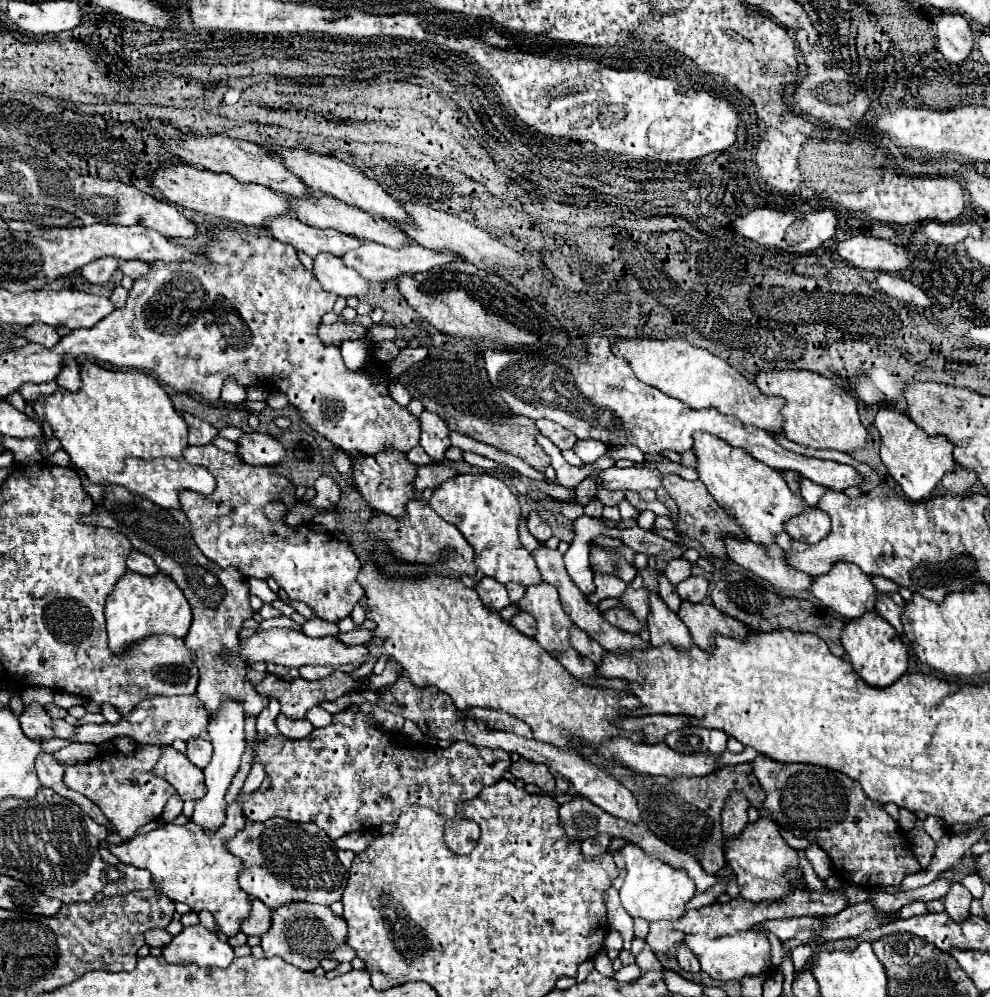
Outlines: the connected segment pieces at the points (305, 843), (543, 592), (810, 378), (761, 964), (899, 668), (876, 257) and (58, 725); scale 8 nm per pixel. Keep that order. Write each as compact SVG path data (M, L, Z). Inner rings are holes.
M282 817L264 823L248 821L242 831L226 841L226 849L242 861L238 873L240 887L270 909L290 901L310 901L320 905L340 901L350 863L356 857L352 851L340 851L320 827L312 823L292 823Z
M548 583L532 585L518 601L520 611L530 613L536 619L534 639L548 653L560 653L570 649L570 627L572 619L564 613L556 587Z
M764 371L756 377L756 385L764 395L782 395L788 405L784 407L784 435L804 447L812 449L836 449L852 453L866 445L868 429L860 423L856 399L830 379L818 373L776 373Z
M744 931L744 933L724 935L724 937L716 937L716 939L702 937L702 935L686 935L684 943L696 953L696 957L702 965L702 971L718 981L730 981L730 979L740 981L744 977L754 977L754 975L772 971L770 943L764 933Z
M864 613L858 619L852 619L842 629L840 641L850 657L854 671L860 679L872 687L888 687L896 679L900 679L908 667L908 651L900 639L900 635L884 621L878 613Z
M866 235L850 237L836 247L838 255L854 267L868 271L900 271L912 263L904 247L898 247L886 239L874 239Z
M54 719L54 731L56 731L56 737L70 739L76 733L76 727L70 725L70 723L66 723L64 719Z

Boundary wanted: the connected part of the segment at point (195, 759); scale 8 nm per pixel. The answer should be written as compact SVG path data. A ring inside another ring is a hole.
M196 737L192 741L186 741L186 757L200 769L204 769L210 763L212 757L212 743L208 739Z

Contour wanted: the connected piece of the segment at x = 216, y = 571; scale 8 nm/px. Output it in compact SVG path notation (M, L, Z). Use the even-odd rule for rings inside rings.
M124 487L104 489L104 503L94 509L92 517L86 517L84 521L124 533L132 541L134 549L150 555L156 561L158 569L172 577L172 581L184 591L188 603L192 605L192 625L184 641L196 653L196 667L200 669L196 697L200 699L202 707L208 713L214 713L220 709L222 697L228 697L242 701L246 717L256 719L260 711L268 705L268 697L254 691L254 687L246 679L246 665L238 657L238 631L242 627L242 621L252 617L252 609L248 603L248 583L244 575L234 567L228 567L224 571L216 563L206 559L196 547L192 535L180 523L176 523L172 513L154 505L152 501L132 495ZM222 647L230 649L230 661L218 661L216 655Z

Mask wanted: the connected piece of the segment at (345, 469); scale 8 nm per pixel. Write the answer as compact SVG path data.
M336 453L336 455L332 455L332 459L334 459L334 467L336 467L342 475L348 475L348 473L350 473L352 461L350 461L350 457L348 457L346 453Z

